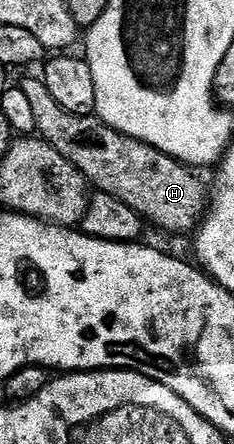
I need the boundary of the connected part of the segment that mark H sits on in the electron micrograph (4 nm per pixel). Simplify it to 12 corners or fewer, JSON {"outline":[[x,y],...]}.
{"outline":[[21,82],[35,127],[143,220],[193,234],[215,182]]}

